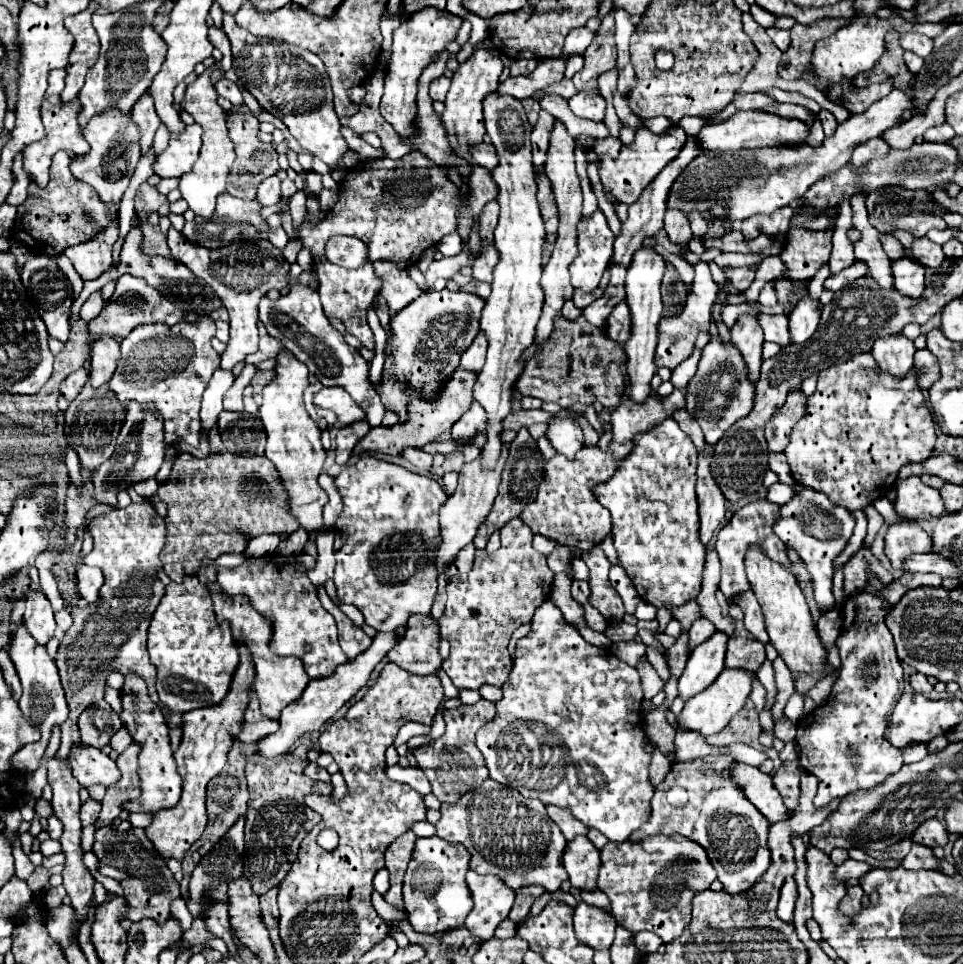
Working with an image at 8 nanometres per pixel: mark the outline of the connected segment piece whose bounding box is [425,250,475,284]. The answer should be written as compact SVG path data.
M461 250L457 256L445 256L441 260L435 260L431 262L425 278L427 278L427 284L431 284L433 280L437 278L445 278L449 280L453 274L457 274L463 266L471 266L475 262L475 258L469 258L469 254L465 254L465 250Z

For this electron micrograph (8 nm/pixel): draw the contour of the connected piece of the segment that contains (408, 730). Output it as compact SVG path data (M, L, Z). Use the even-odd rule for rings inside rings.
M407 722L407 724L399 730L399 734L397 734L397 738L395 738L395 748L399 748L401 744L405 744L411 736L419 736L419 734L429 734L429 726L423 726L423 724L419 724L419 722Z

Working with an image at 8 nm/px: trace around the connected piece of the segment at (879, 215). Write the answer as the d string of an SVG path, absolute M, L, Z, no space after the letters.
M883 186L881 190L873 190L867 196L867 210L869 210L869 220L879 232L893 232L893 230L909 230L915 238L925 236L927 230L931 228L947 228L945 220L941 214L931 214L925 212L925 208L933 204L933 192L927 190L907 190L903 186Z

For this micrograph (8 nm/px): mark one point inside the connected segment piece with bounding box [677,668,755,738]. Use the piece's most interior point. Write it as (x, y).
(709, 712)

